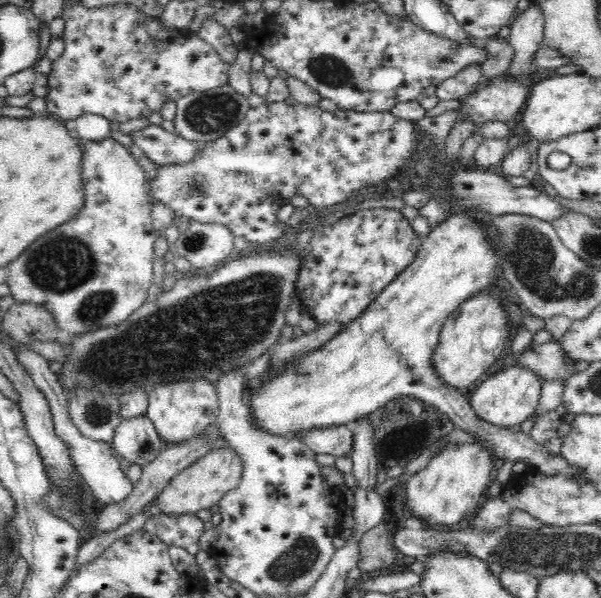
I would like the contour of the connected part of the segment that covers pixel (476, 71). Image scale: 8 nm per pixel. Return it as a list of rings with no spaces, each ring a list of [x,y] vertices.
[[[481,62],[469,64],[467,68],[458,72],[455,76],[444,80],[442,84],[437,86],[436,96],[439,101],[449,101],[465,99],[470,93],[476,90],[480,80]]]

